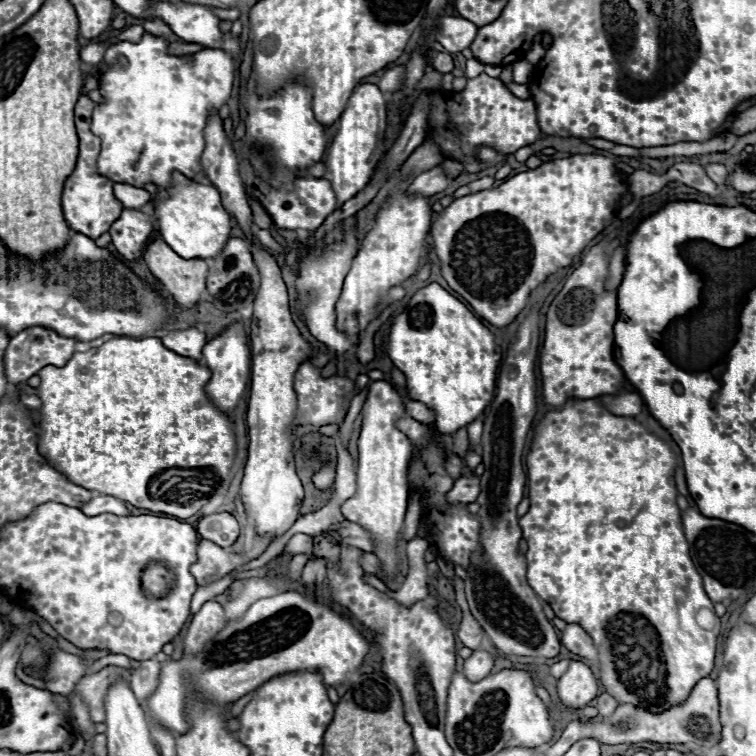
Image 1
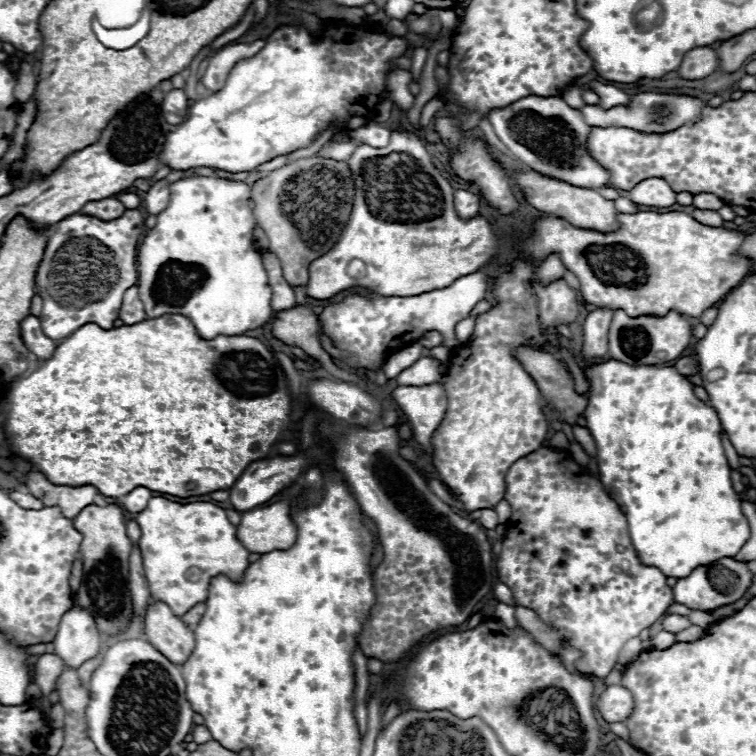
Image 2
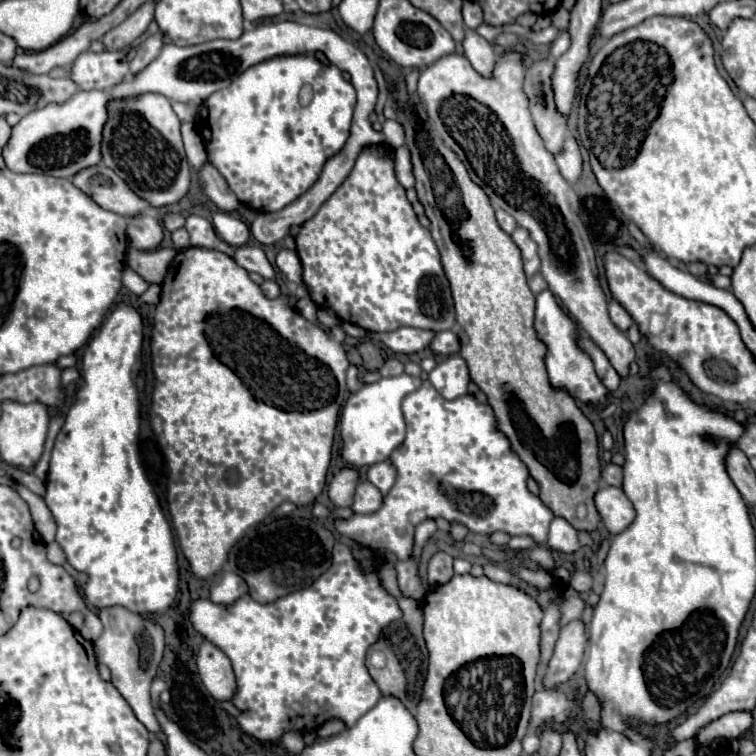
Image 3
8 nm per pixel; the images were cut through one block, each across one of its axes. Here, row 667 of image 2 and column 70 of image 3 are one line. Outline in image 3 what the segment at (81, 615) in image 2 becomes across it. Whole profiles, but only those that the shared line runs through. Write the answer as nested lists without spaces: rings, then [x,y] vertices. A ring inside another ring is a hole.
[[[86,50],[70,68],[70,78],[80,90],[108,90],[124,80],[128,62],[120,52]]]

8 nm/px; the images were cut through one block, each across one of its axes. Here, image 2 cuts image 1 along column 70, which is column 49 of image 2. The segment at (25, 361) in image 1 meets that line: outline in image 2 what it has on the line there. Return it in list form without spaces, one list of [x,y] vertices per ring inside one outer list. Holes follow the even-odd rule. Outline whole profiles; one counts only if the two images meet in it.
[[[28,314],[22,322],[20,322],[20,336],[22,336],[22,342],[24,346],[36,354],[38,360],[46,360],[52,356],[54,352],[54,342],[44,336],[42,328],[40,328],[40,320],[32,314]]]

